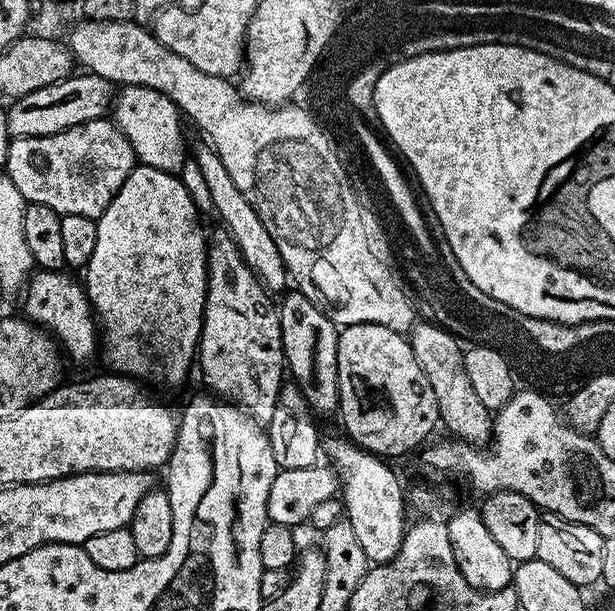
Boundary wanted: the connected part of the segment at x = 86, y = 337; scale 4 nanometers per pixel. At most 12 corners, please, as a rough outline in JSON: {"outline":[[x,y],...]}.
{"outline":[[33,271],[23,315],[84,364],[98,321],[81,281]]}

